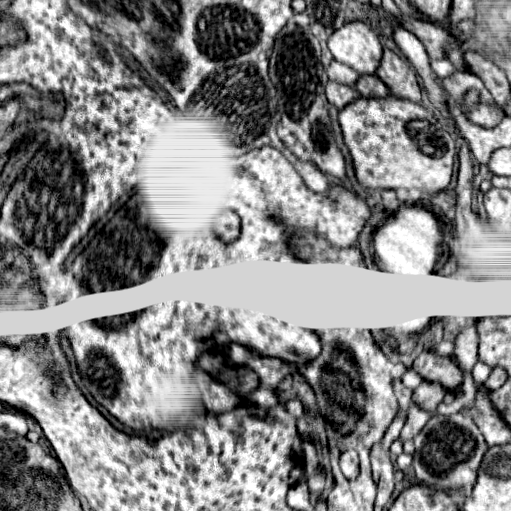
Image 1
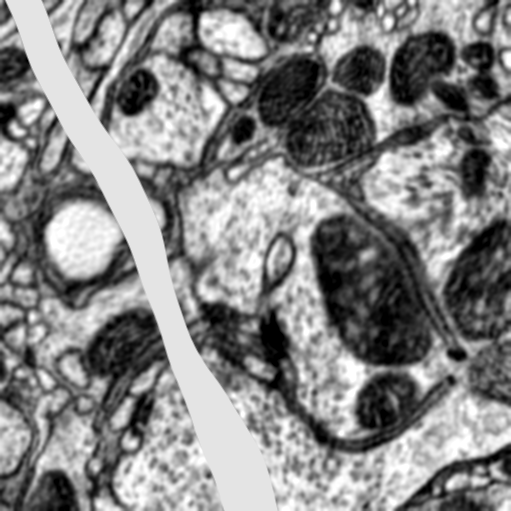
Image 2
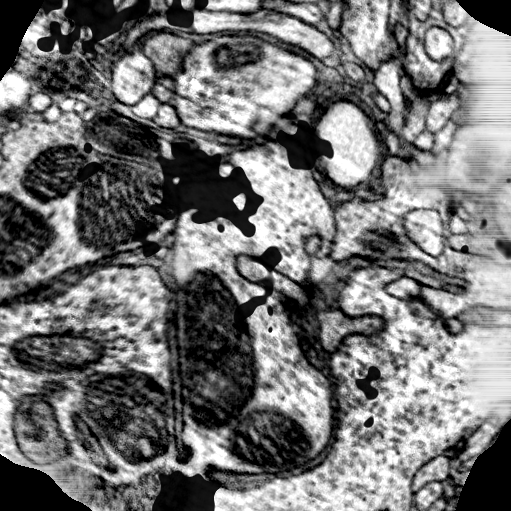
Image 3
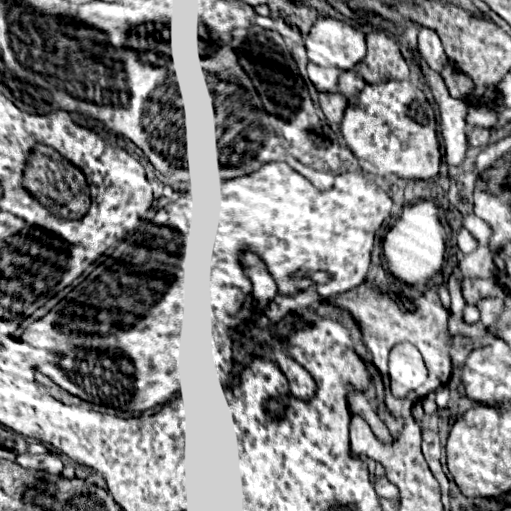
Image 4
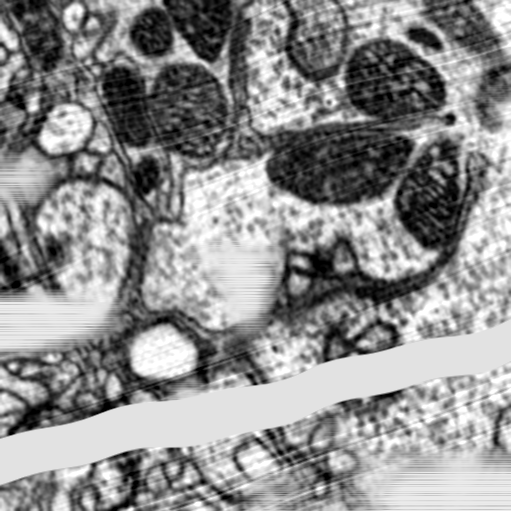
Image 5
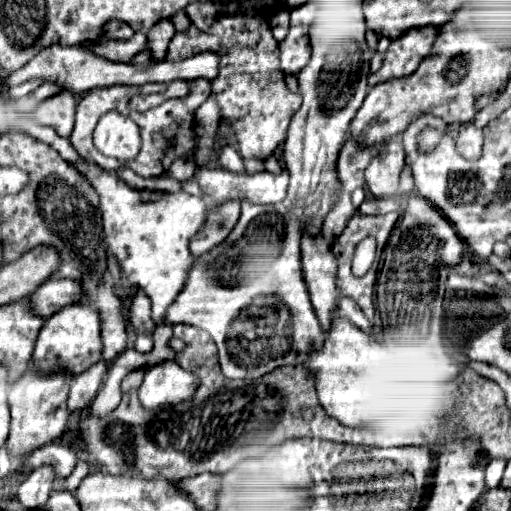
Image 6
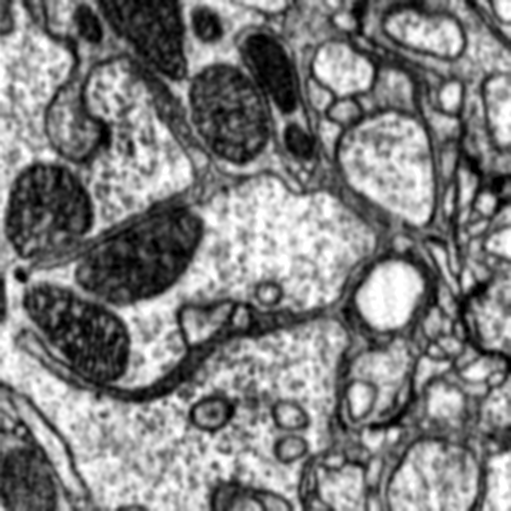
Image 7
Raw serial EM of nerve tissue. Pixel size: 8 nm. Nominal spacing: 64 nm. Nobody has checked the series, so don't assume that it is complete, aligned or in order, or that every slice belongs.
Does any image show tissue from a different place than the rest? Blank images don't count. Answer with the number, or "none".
6

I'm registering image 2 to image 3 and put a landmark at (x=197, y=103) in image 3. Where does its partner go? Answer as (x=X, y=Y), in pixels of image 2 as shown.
(x=198, y=103)

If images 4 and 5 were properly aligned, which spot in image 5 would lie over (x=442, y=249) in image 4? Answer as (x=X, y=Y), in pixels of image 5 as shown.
(x=138, y=376)

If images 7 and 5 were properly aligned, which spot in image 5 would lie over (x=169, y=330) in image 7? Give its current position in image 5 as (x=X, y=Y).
(x=361, y=238)

